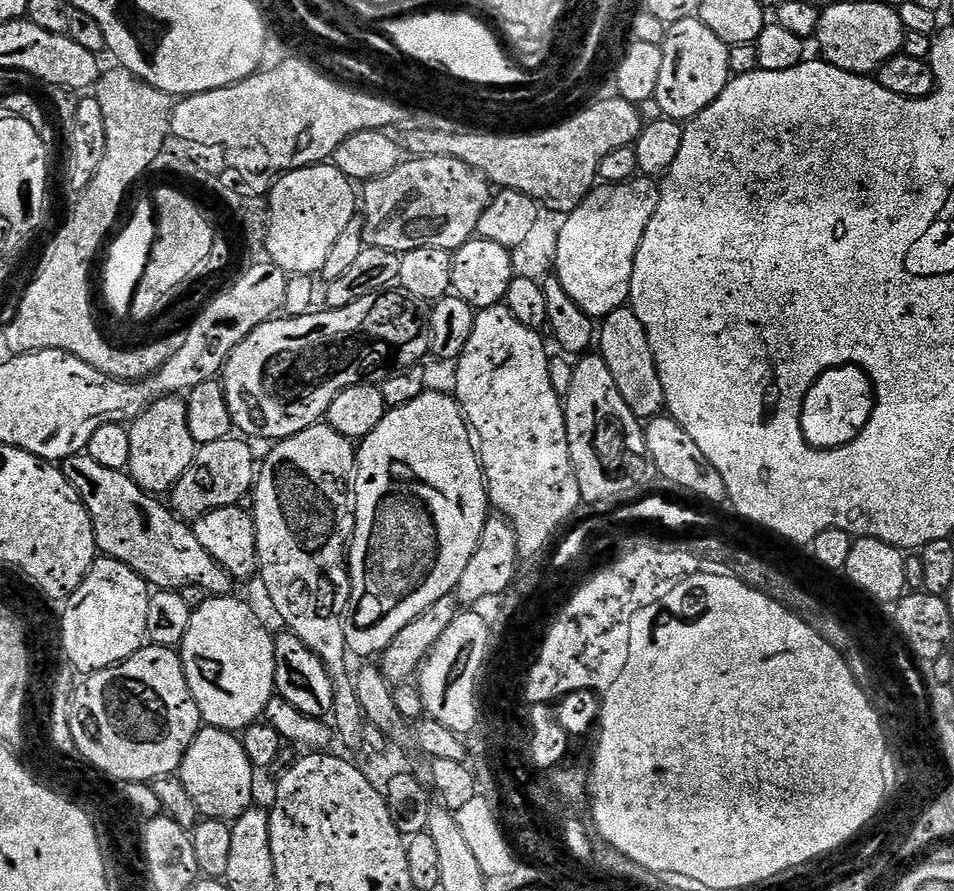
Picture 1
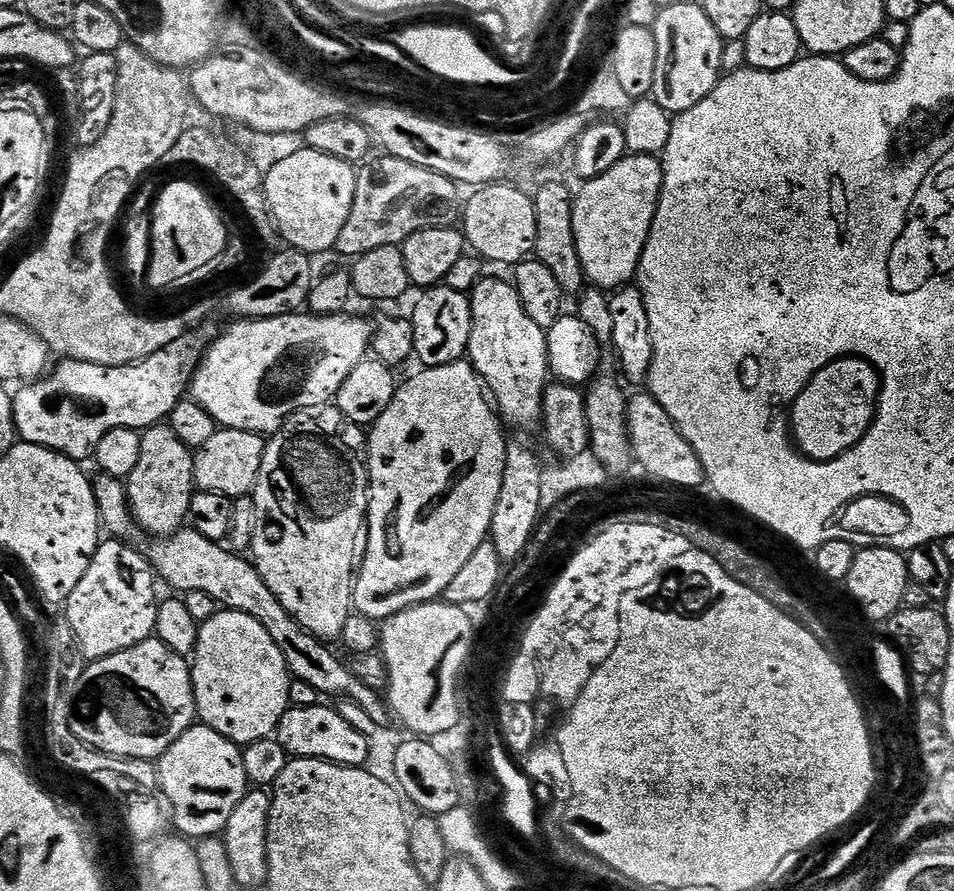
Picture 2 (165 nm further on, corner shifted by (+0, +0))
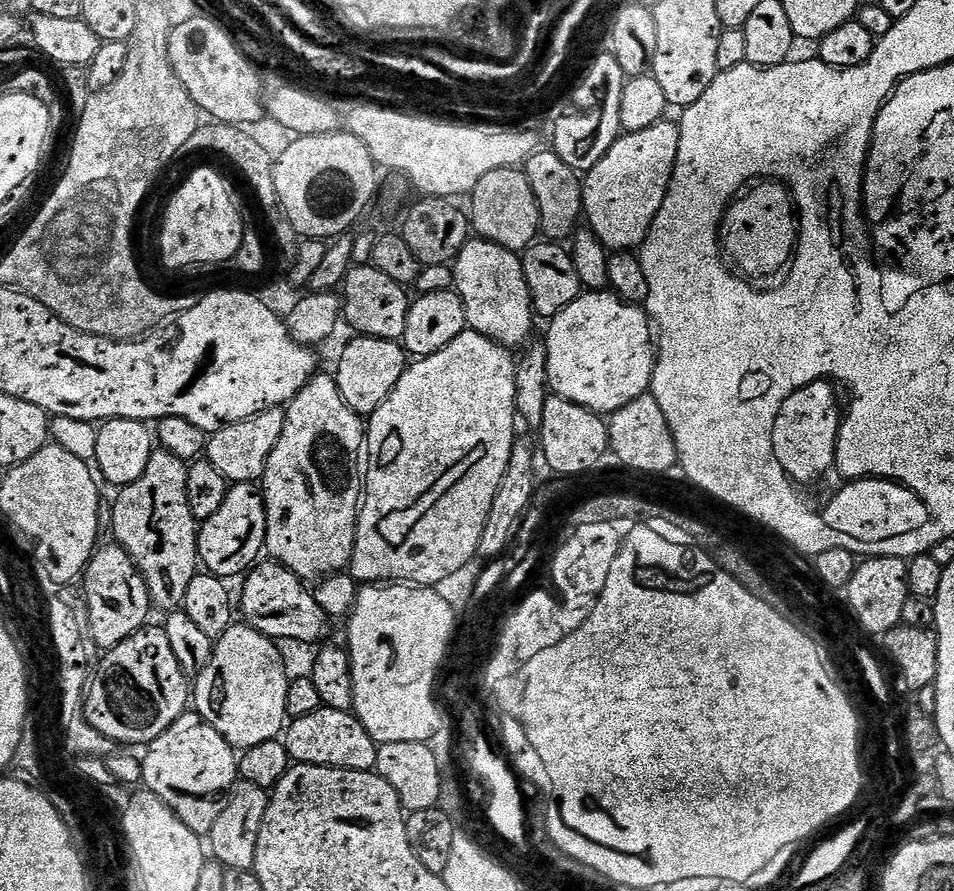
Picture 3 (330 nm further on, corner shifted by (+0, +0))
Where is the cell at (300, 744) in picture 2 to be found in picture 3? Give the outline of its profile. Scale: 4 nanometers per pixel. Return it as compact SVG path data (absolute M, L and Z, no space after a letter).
M320 707L316 712L297 716L285 727L282 739L289 761L327 768L349 768L370 772L376 766L376 740L370 738L366 726L352 712Z

